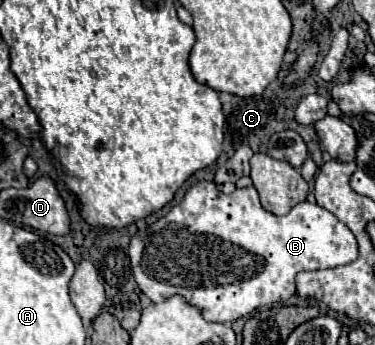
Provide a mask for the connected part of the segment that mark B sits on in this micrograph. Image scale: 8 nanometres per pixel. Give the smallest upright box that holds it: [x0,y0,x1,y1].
[129,182,357,322]

